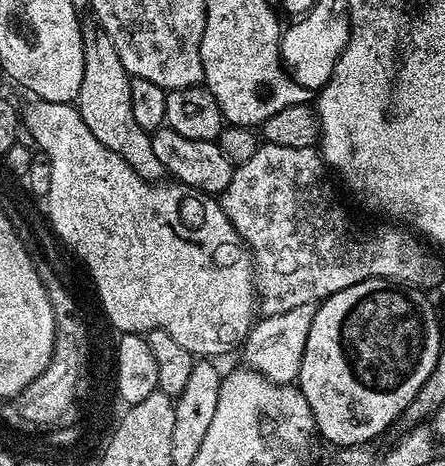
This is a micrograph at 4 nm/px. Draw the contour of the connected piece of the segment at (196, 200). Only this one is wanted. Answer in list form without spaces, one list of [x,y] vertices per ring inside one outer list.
[[[31,99],[27,106],[22,106],[21,125],[26,136],[28,133],[32,137],[30,140],[33,142],[34,148],[45,154],[51,164],[51,182],[45,198],[46,220],[50,224],[58,226],[67,241],[70,241],[71,245],[79,250],[83,257],[86,257],[87,264],[94,269],[95,278],[98,281],[95,295],[98,304],[100,306],[103,304],[103,313],[107,316],[108,323],[113,328],[119,329],[120,334],[146,335],[154,329],[164,329],[169,331],[169,335],[173,335],[173,339],[177,339],[177,343],[181,343],[181,347],[185,347],[185,351],[194,353],[199,359],[220,359],[219,357],[233,352],[235,348],[236,352],[244,344],[248,333],[257,321],[255,263],[251,259],[251,251],[247,248],[247,244],[243,242],[241,235],[225,215],[222,204],[214,196],[198,193],[197,190],[190,189],[188,185],[178,183],[159,185],[163,183],[156,183],[154,180],[137,175],[137,171],[133,171],[133,167],[129,167],[129,163],[125,163],[125,159],[121,159],[121,155],[109,151],[109,147],[105,147],[105,143],[100,143],[93,136],[93,131],[89,131],[89,127],[85,127],[85,119],[81,119],[79,110],[74,104]]]

